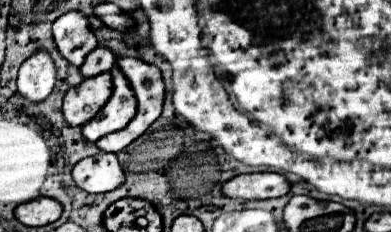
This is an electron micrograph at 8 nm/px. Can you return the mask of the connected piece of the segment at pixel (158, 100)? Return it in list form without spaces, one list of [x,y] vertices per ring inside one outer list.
[[[118,58],[118,66],[122,68],[122,72],[126,74],[126,78],[132,84],[132,90],[134,90],[134,94],[138,98],[138,112],[130,120],[130,124],[126,128],[122,128],[118,132],[112,132],[112,134],[108,134],[108,136],[104,136],[102,140],[96,142],[98,148],[104,150],[104,152],[120,152],[130,142],[134,142],[138,136],[142,136],[148,130],[148,126],[162,114],[162,104],[164,104],[164,94],[166,94],[162,72],[156,66],[152,66],[152,64],[148,64],[148,62],[140,60],[140,58]]]

